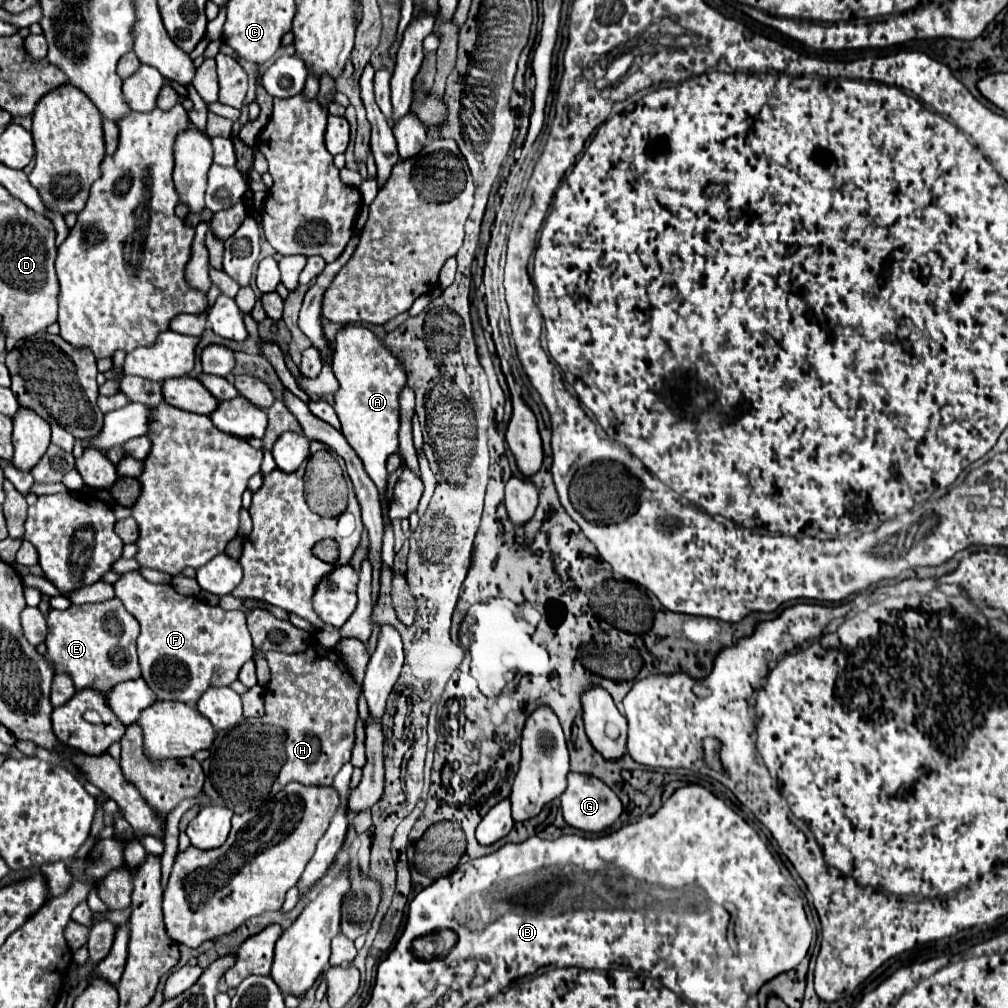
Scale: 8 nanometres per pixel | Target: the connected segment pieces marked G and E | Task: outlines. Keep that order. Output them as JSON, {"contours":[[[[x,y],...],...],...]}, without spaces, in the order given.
{"contours":[[[[569,773],[567,777],[567,791],[561,797],[561,811],[563,811],[563,819],[567,825],[585,831],[585,833],[601,833],[605,829],[609,829],[621,815],[623,805],[619,801],[619,797],[597,777],[591,775],[581,775],[581,773]]],[[[117,597],[103,603],[71,605],[67,611],[51,609],[47,615],[47,629],[47,659],[55,665],[55,673],[67,671],[77,689],[111,689],[121,681],[141,677],[135,651],[139,623]]]]}

